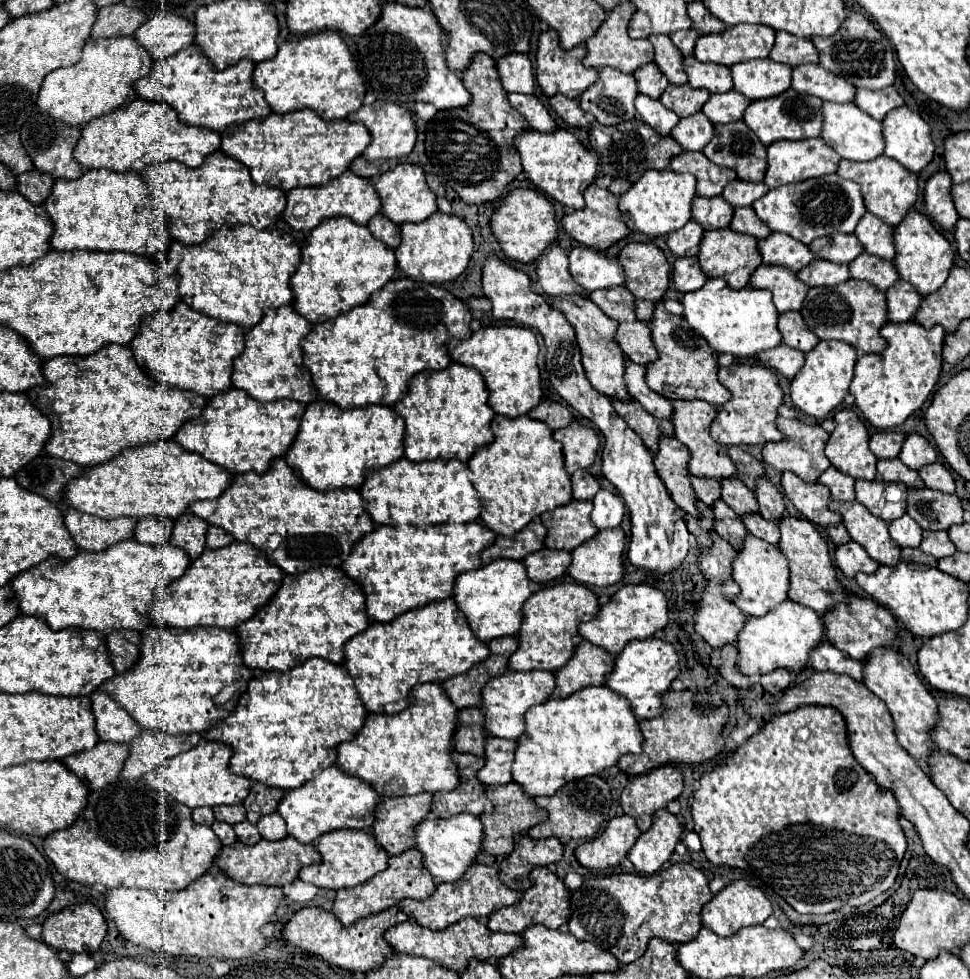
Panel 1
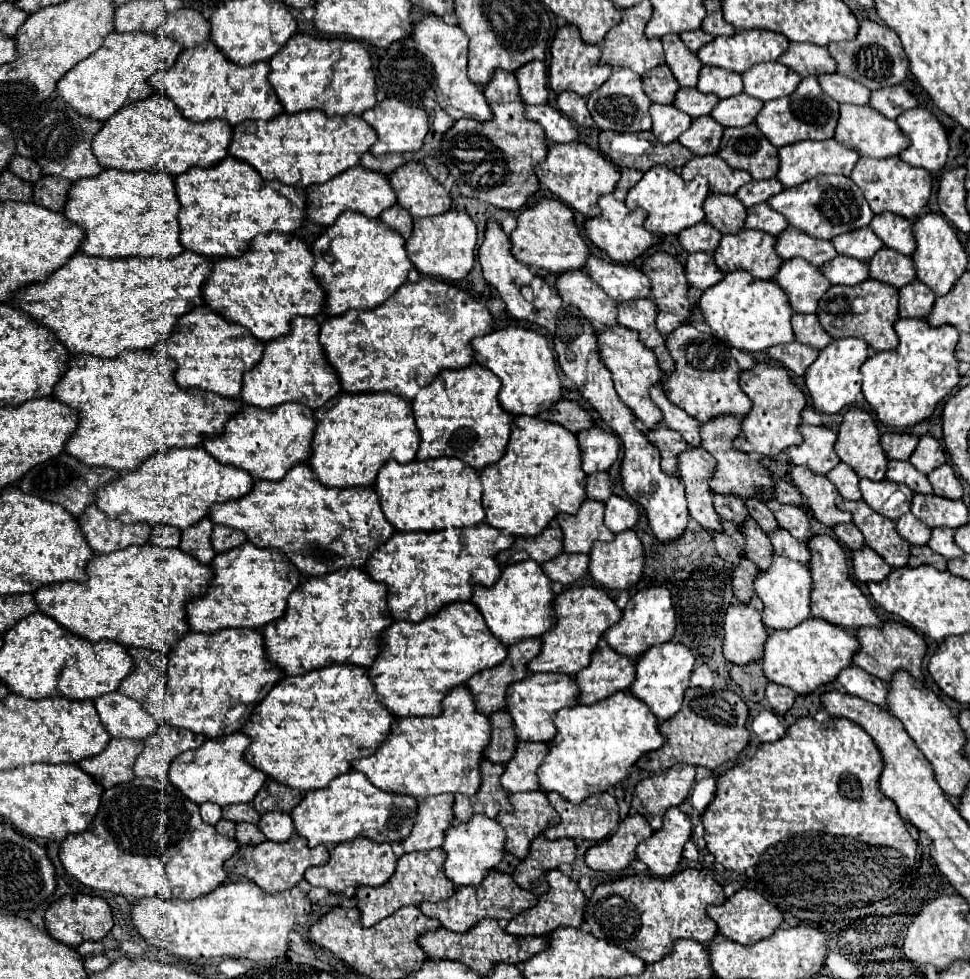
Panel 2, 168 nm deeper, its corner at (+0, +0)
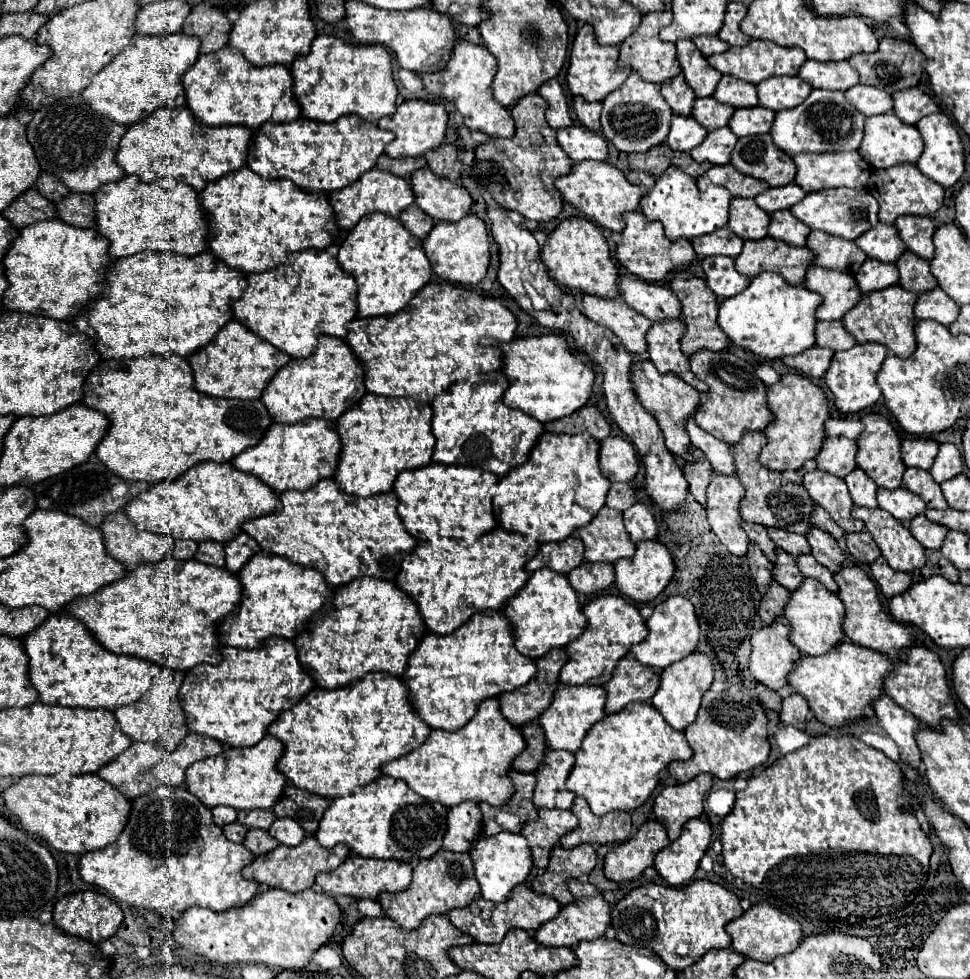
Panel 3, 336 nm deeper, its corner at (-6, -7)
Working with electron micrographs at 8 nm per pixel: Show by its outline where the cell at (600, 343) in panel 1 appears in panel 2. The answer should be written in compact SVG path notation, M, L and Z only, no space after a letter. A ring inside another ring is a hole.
M603 327L597 331L597 337L599 337L601 359L607 365L607 369L613 373L615 389L621 401L637 415L637 419L643 423L645 429L655 429L661 421L661 409L651 401L649 389L665 381L665 373L659 369L655 353L651 353L651 349L647 349L639 341L637 333L627 327Z

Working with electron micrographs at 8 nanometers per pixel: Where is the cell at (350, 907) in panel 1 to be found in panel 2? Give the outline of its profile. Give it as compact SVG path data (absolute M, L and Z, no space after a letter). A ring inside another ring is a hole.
M431 849L431 851L413 851L405 853L397 861L397 871L389 879L387 885L381 887L359 887L357 889L357 901L359 901L359 911L361 911L361 923L365 927L371 927L383 917L389 917L397 909L405 905L421 905L425 901L443 901L455 893L455 885L447 881L447 875L443 873L443 861L445 853L443 849Z

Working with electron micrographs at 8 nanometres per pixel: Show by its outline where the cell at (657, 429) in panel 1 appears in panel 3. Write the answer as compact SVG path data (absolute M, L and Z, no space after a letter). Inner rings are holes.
M689 448L693 462L683 462L683 476L689 482L689 492L699 504L705 504L705 488L709 484L709 472L713 472L711 464L697 448Z

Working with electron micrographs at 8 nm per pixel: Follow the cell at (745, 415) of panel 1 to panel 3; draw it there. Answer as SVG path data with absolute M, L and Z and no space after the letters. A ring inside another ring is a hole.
M783 374L773 386L767 386L767 406L775 420L765 428L767 444L759 454L759 462L771 470L797 470L805 460L815 458L821 448L825 428L823 422L829 418L829 404L819 386L809 382L801 374Z

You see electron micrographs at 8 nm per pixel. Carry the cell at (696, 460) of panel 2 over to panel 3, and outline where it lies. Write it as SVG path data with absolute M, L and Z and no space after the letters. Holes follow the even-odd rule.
M721 472L711 474L711 482L707 488L707 520L721 544L735 556L745 556L749 538L741 530L741 516L737 512L737 504L743 496L741 482L737 476L727 476Z

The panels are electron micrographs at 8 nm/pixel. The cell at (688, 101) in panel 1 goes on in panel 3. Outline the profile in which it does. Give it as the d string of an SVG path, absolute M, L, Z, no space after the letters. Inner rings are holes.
M711 96L709 98L697 98L695 104L693 104L693 112L691 116L707 130L713 130L713 128L721 128L721 126L727 126L729 118L733 116L735 108L729 106L729 104L721 104L717 100L713 100Z

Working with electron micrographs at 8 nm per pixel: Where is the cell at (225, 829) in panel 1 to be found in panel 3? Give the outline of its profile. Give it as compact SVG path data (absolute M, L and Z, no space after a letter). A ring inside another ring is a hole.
M237 822L227 824L227 826L223 828L223 832L225 832L225 836L227 836L229 840L233 840L233 842L237 842L237 844L241 844L241 842L245 840L245 834L247 834L247 830L245 830L241 824L237 824Z

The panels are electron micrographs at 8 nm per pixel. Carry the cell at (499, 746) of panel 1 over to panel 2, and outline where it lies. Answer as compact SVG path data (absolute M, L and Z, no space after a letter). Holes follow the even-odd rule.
M519 743L515 757L507 763L505 773L501 775L501 785L509 793L521 791L541 791L537 781L537 769L547 755L547 743Z

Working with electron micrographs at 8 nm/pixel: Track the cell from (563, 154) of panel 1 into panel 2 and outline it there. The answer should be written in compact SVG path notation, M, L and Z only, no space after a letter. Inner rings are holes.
M553 143L549 147L547 159L535 167L535 173L553 195L557 195L565 205L583 213L585 217L599 217L601 209L597 205L601 195L613 193L619 183L619 169L603 157L599 151L587 147L585 143Z

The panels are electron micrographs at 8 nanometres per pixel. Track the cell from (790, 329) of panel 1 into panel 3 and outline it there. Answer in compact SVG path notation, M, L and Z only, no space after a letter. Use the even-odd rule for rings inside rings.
M841 320L817 322L815 338L817 338L817 346L829 348L829 350L833 350L833 352L837 352L837 350L849 350L849 348L853 348L853 346L857 344L857 342L853 342L853 338L845 332Z

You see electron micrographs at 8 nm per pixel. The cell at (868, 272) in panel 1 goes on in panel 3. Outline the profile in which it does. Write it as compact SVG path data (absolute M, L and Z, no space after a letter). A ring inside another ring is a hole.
M903 252L895 266L899 270L899 286L907 292L921 294L937 286L937 280L929 272L929 262L911 252Z

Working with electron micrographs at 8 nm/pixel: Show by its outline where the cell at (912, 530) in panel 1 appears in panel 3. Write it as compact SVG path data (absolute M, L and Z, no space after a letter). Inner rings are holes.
M923 514L915 516L911 522L909 522L909 530L913 534L913 538L917 542L921 542L923 548L927 550L939 550L943 540L945 540L945 534L949 532L947 528L935 524L935 522L929 522Z

